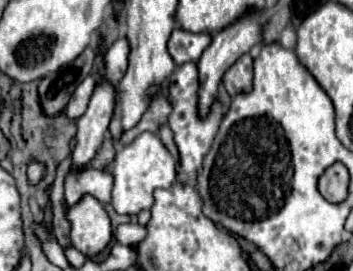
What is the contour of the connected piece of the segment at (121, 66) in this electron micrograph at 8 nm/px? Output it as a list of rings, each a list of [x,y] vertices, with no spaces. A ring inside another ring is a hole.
[[[118,39],[116,43],[112,43],[104,55],[104,69],[102,73],[114,83],[118,85],[118,79],[122,79],[122,75],[126,73],[128,67],[128,53],[130,53],[130,45],[126,39]]]

